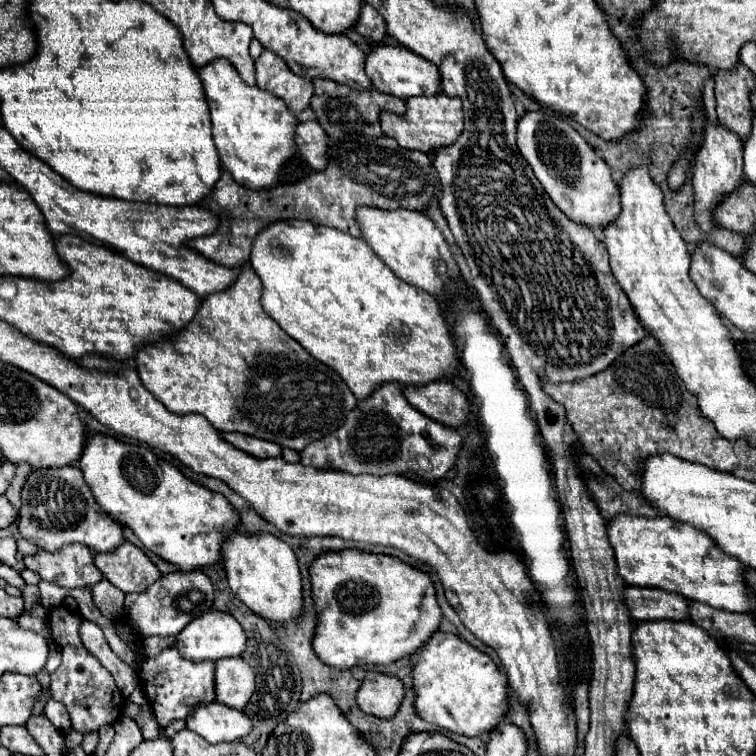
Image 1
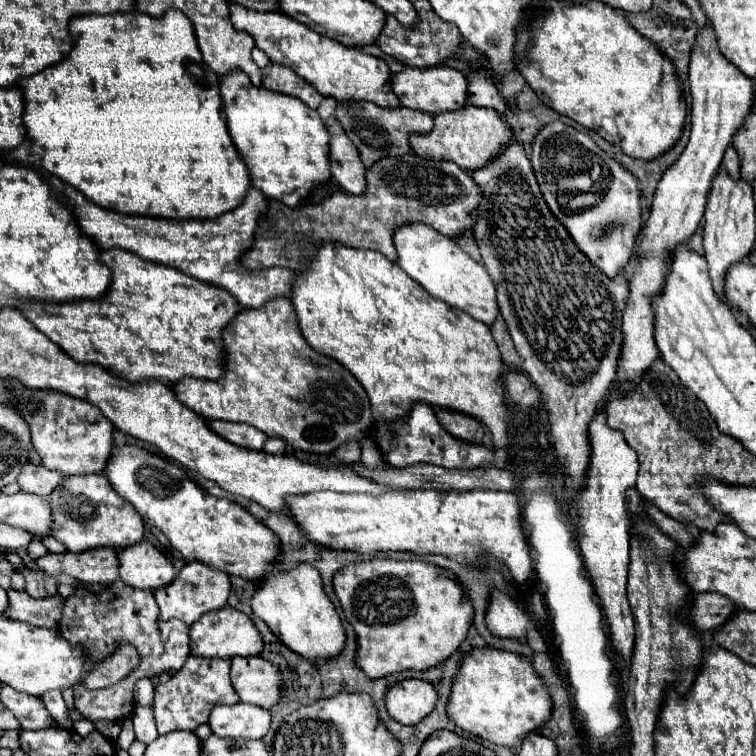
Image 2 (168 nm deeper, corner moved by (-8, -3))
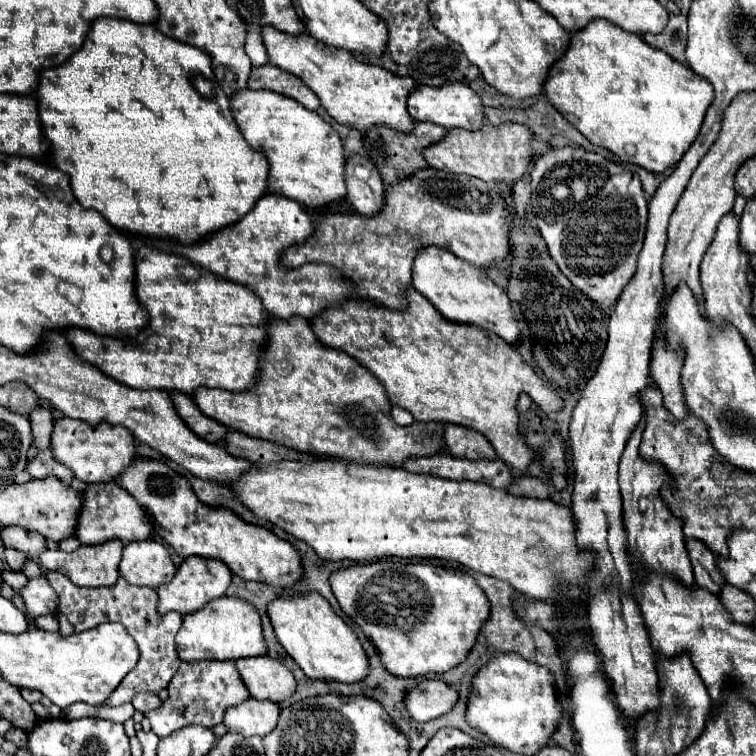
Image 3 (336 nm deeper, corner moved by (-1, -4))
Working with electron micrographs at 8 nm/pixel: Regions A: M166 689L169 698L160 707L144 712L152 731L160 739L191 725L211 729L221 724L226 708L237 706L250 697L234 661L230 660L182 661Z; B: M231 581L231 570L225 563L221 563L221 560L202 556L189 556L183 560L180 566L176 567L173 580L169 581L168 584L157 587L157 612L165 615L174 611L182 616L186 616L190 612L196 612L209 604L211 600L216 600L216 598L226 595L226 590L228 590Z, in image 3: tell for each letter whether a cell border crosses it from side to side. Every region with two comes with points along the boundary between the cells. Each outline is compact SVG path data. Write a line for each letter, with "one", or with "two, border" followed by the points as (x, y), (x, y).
A: one
B: one

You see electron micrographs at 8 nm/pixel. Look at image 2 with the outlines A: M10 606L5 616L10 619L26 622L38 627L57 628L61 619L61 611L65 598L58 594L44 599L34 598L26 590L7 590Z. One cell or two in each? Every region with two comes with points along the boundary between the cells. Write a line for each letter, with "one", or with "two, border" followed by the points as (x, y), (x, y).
A: one

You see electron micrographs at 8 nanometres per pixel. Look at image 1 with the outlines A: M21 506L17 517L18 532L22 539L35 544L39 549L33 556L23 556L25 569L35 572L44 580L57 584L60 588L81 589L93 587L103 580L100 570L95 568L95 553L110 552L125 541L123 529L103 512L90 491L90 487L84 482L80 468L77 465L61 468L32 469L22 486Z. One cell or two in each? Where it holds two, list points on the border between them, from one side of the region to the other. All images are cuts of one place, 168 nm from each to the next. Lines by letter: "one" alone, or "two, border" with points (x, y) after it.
A: two, border (39, 549), (57, 551), (69, 543), (79, 543), (89, 547), (94, 553)

